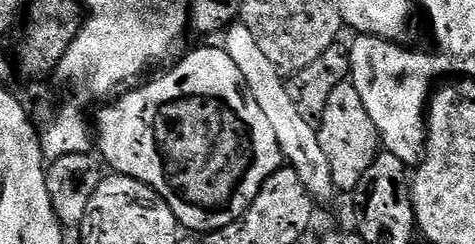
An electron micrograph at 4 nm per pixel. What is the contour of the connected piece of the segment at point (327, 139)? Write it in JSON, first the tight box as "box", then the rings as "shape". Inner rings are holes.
{"box":[317,80,381,191],"shape":[[[350,80],[337,84],[329,100],[325,104],[323,117],[318,119],[317,129],[321,140],[321,152],[329,160],[329,172],[333,172],[333,184],[336,191],[358,191],[359,181],[365,176],[369,164],[381,153],[379,133],[369,120],[369,112],[365,112],[365,104],[357,88]]]}

